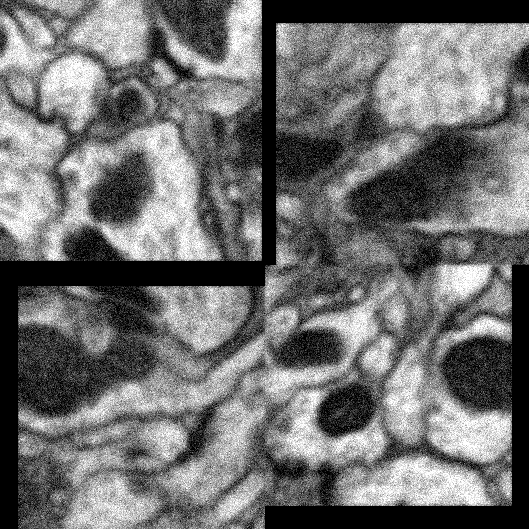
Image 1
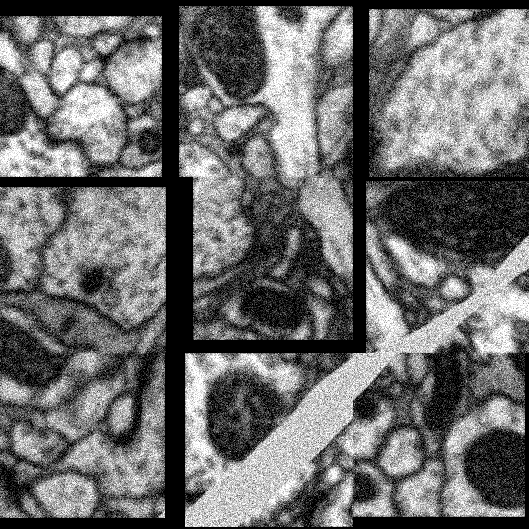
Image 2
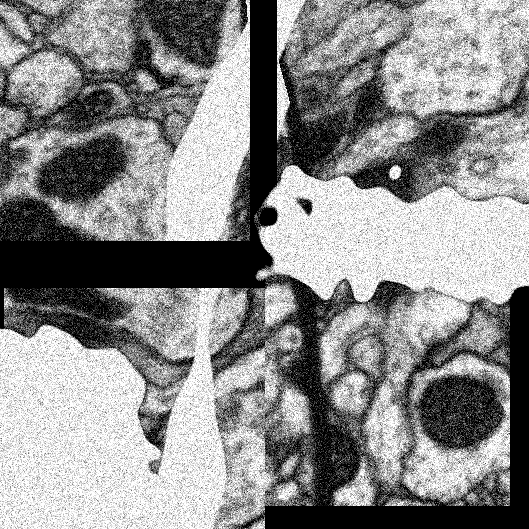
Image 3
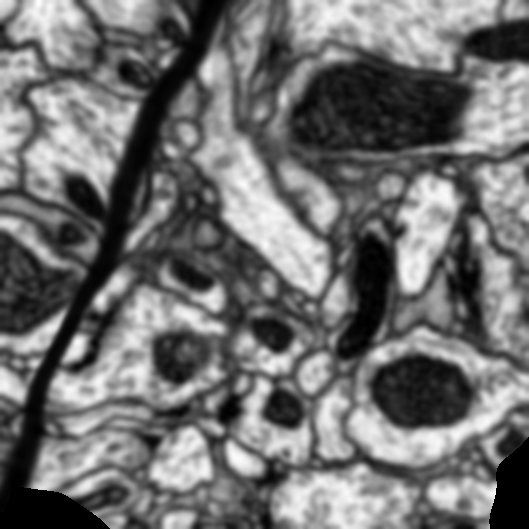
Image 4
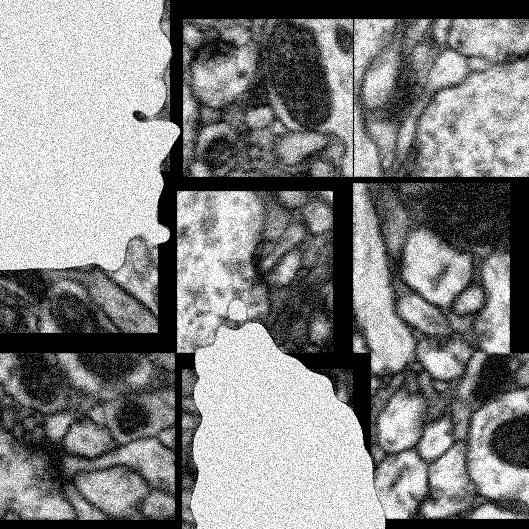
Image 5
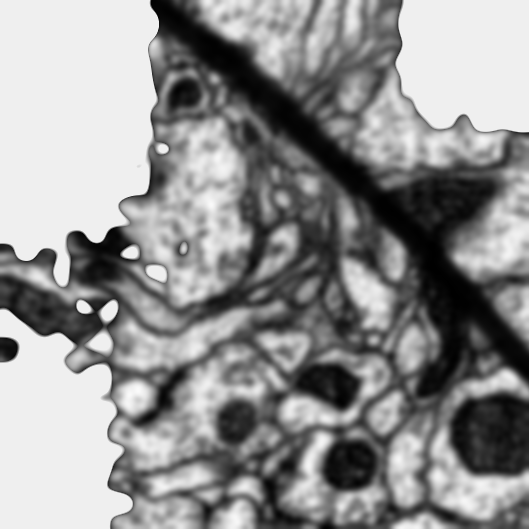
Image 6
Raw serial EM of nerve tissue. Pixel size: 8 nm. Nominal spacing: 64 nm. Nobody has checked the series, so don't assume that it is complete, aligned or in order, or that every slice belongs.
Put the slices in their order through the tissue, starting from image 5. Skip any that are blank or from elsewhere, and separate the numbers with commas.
5, 2, 4, 6, 1, 3

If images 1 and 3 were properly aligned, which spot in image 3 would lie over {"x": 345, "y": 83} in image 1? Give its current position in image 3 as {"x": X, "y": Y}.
{"x": 349, "y": 61}

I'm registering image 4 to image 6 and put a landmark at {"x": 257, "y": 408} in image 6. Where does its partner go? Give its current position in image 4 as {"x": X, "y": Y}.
{"x": 194, "y": 346}

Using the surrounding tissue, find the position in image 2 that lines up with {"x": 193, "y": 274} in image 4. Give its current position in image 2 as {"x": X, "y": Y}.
{"x": 282, "y": 308}

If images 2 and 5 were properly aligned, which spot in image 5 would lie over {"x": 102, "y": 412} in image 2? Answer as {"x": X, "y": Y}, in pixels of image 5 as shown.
{"x": 163, "y": 422}

